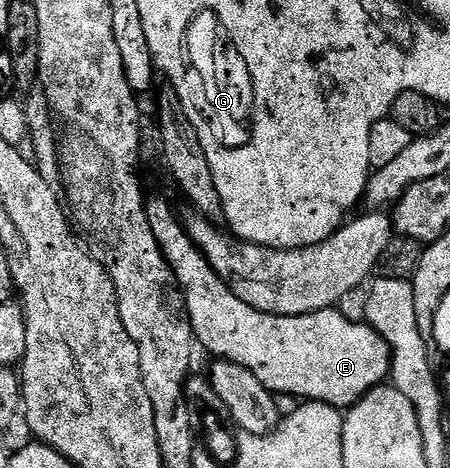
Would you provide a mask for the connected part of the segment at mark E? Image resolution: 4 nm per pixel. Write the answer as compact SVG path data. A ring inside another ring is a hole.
M150 196L147 201L151 231L155 231L155 239L161 245L161 250L168 263L172 276L181 284L185 292L185 309L187 320L193 327L193 336L214 358L230 361L239 367L247 367L274 395L285 397L301 397L302 402L318 401L342 411L348 411L359 404L363 398L379 385L386 384L392 367L392 351L385 337L364 320L352 321L344 317L340 308L315 311L311 315L298 317L280 317L267 315L263 311L255 311L255 307L247 307L239 295L235 295L215 275L211 263L201 254L196 243L189 237L182 218L177 218L175 210L169 206L165 197Z

